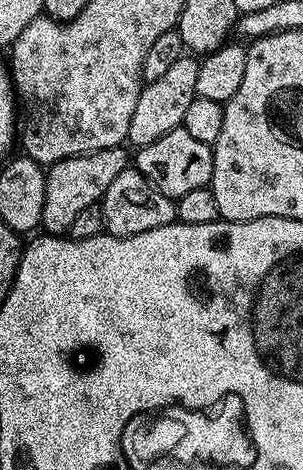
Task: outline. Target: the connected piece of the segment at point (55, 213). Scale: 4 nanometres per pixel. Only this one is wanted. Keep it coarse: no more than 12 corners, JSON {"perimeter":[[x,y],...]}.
{"perimeter":[[128,148],[100,149],[48,166],[41,229],[68,234],[98,204]]}

